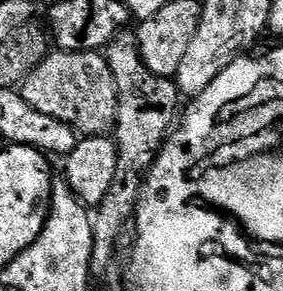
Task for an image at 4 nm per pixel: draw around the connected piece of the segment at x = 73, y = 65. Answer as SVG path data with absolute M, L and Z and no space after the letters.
M51 52L24 80L20 86L20 94L30 107L34 107L42 115L50 115L51 118L66 123L81 136L103 136L115 126L117 91L107 58L101 52Z

